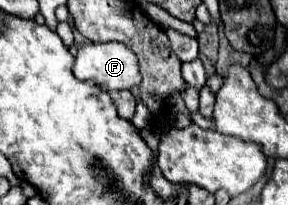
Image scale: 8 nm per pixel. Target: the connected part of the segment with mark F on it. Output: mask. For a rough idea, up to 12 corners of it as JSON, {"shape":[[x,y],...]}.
{"shape":[[86,43],[74,75],[102,89],[134,89],[138,59],[122,43]]}

